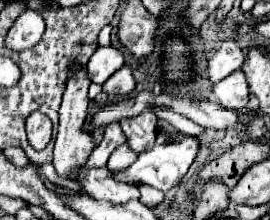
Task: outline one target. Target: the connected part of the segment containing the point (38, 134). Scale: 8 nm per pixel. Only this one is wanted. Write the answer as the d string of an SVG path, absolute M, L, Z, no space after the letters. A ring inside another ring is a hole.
M33 112L27 118L27 140L35 150L43 150L47 146L51 140L51 120L45 114Z

